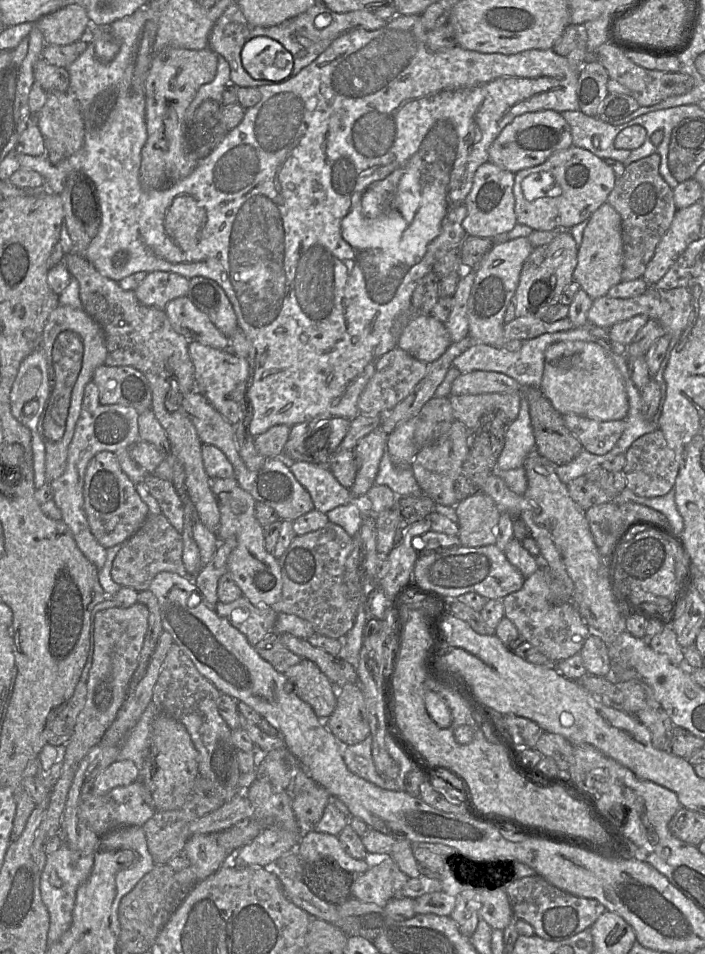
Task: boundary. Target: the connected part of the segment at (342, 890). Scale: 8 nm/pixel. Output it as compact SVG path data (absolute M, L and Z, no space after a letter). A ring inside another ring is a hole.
M326 858L303 862L301 881L321 900L339 905L351 897L353 873Z

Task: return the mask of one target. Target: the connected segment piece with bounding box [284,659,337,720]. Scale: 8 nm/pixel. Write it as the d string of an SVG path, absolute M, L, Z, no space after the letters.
M302 659L284 675L294 685L294 693L312 707L319 719L329 718L336 707L337 687L314 662Z

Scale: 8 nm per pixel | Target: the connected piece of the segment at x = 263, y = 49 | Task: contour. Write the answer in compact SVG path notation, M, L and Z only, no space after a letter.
M255 37L246 42L241 60L248 74L256 80L276 83L292 76L292 54L279 42L267 37Z

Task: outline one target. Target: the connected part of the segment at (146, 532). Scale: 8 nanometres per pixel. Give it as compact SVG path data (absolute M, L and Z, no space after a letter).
M160 513L148 516L139 530L132 535L117 553L111 568L111 577L121 586L130 587L137 592L149 589L152 580L160 572L174 572L187 577L188 573L182 561L183 539L169 522L167 517Z

